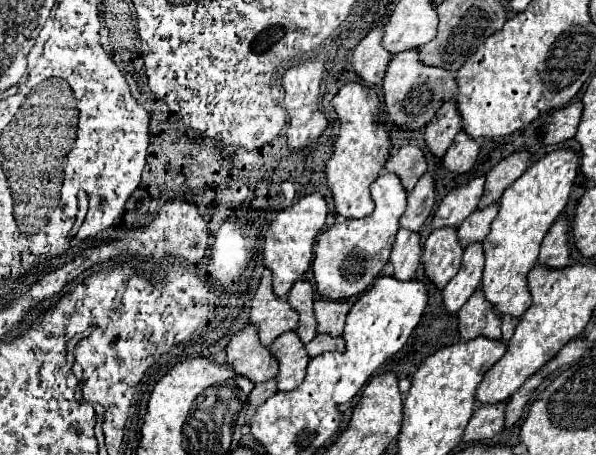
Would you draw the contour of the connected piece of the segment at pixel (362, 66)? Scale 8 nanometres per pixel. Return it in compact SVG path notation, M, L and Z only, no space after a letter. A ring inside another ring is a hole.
M374 27L354 49L352 69L368 85L380 85L390 63L390 53L380 43L382 27Z

